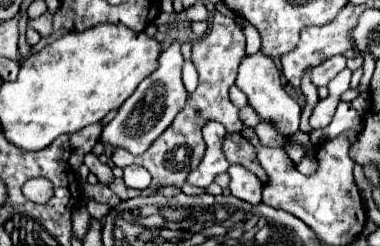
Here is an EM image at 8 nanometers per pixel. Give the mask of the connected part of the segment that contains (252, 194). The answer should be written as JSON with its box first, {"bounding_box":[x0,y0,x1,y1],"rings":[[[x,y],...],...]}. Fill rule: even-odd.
{"bounding_box":[227,165,263,205],"rings":[[[231,165],[227,173],[231,175],[231,185],[229,185],[231,195],[235,195],[247,203],[253,203],[253,205],[261,203],[263,183],[255,173],[245,169],[243,165]]]}

